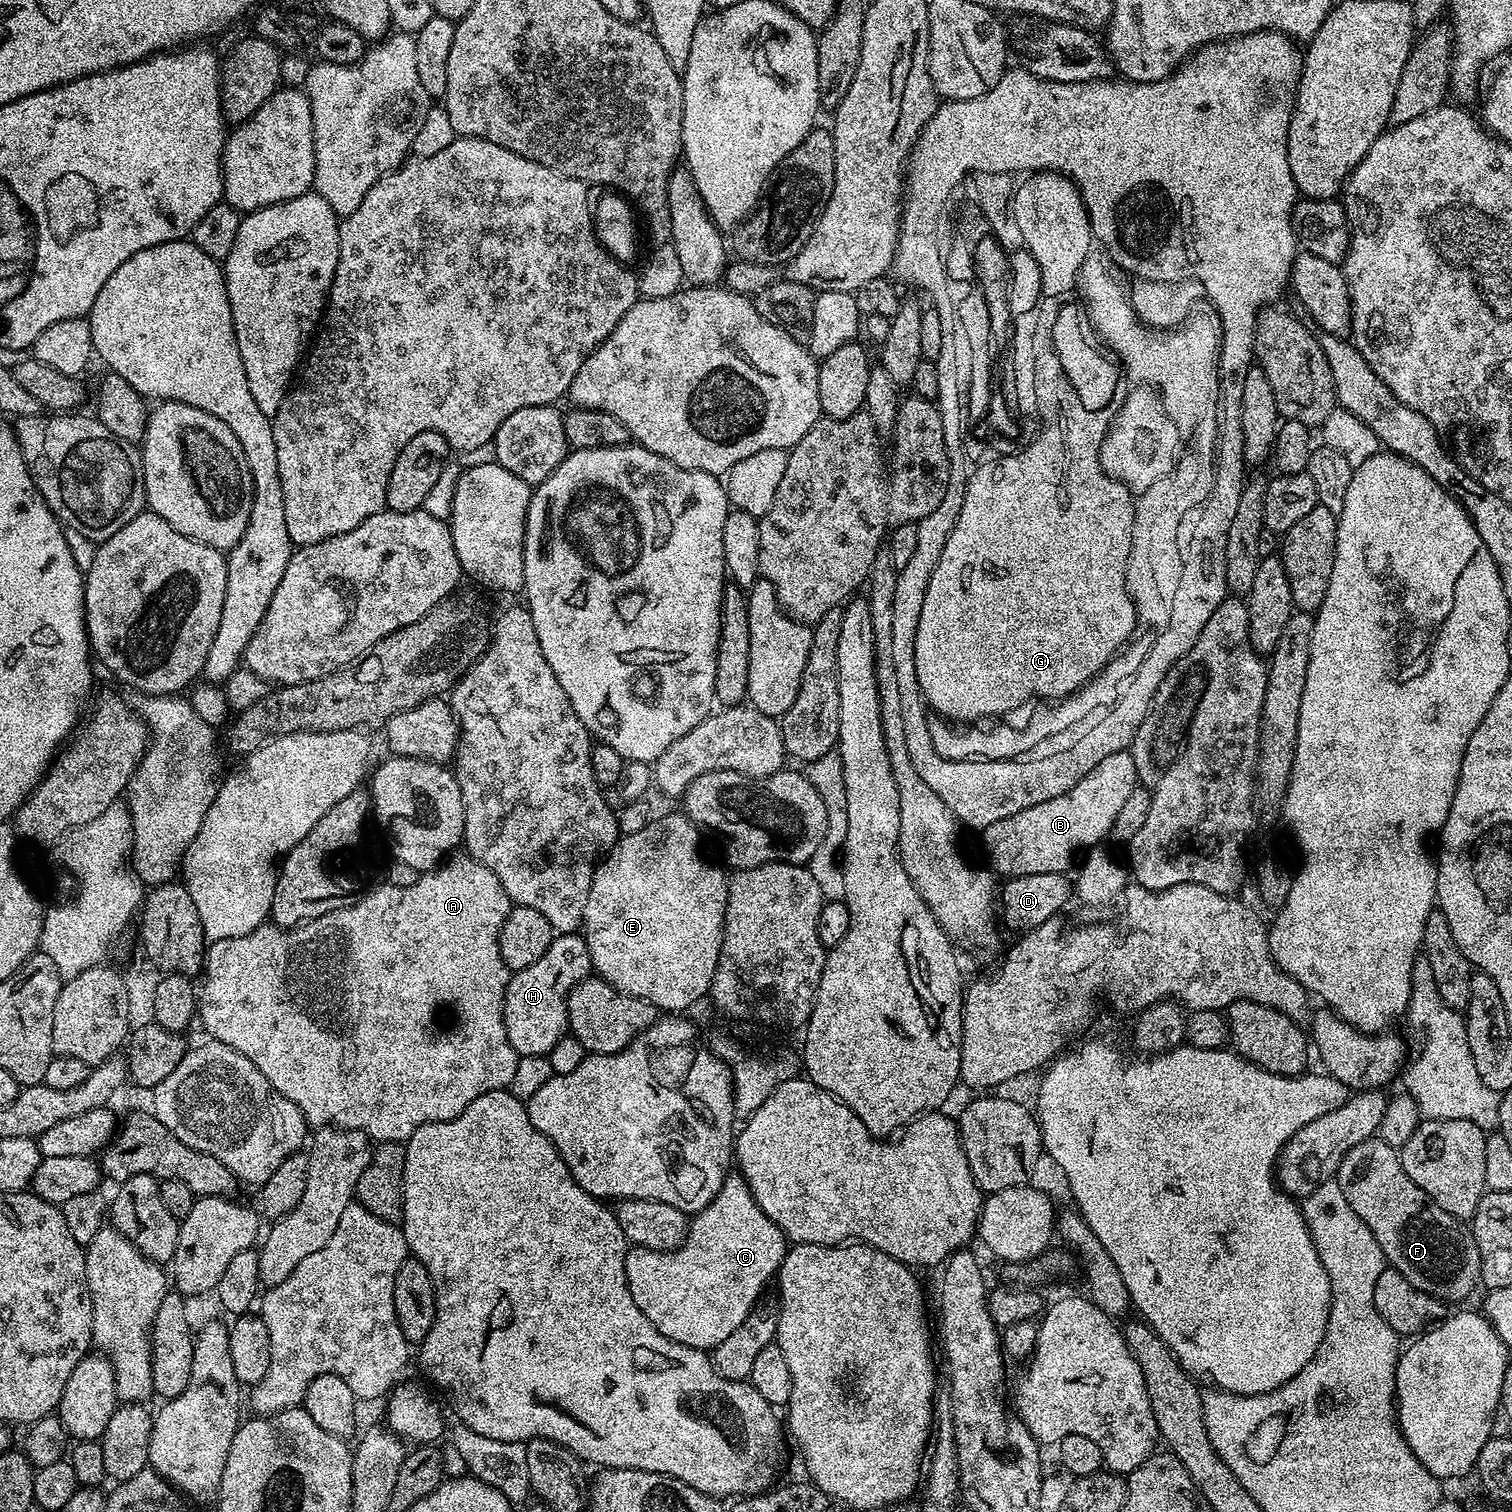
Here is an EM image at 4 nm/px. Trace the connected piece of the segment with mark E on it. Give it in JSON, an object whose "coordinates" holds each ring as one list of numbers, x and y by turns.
{"coordinates":[[672,810,668,816,659,818,637,833,621,835,616,841,616,845,608,851,608,855,601,859,596,866,596,873,590,882,590,898,586,898,586,910,584,911,584,923,582,925,582,935,584,941,588,943,590,958,595,975,606,981,610,986,614,986,620,992,630,994,634,998,642,998,650,1002,661,1013,664,1014,684,1014,687,1008,692,1008,700,999,707,997,712,991,712,979,714,970,718,966,718,954,722,950,724,941,724,915,726,914,726,902,728,901,728,876,725,869,719,863,711,864,704,857,704,852,700,849,701,829,697,828,683,811]]}

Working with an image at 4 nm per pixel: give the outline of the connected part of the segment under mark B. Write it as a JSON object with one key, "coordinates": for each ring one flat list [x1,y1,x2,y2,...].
{"coordinates":[[1131,751,1102,758,1102,762,1098,762,1082,782,1066,790,1066,794,1038,802,1038,806,1030,806,1030,810,1018,810,1018,814,1010,814,1010,818,1002,818,983,829,984,852,988,855,991,871,1004,878,1067,873,1076,855,1079,857,1085,850,1097,847,1107,837,1118,809,1137,786]]}

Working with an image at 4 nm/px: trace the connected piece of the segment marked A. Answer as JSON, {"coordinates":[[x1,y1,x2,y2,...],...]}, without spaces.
{"coordinates":[[456,854,445,859,440,867,421,874,414,886,399,888,381,883,381,888,365,891,355,904,335,908,299,928,285,930,265,922,250,930,250,934,242,934,242,938,211,941,206,948,202,973,204,985,201,983,198,988,199,1023,204,1023,211,1039,250,1058,250,1062,262,1070,270,1086,302,1110,309,1125,353,1128,365,1132,376,1142,406,1142,418,1126,458,1118,474,1098,507,1089,512,1083,518,1057,506,1036,504,995,510,970,502,958,500,931,513,907,512,899,502,890,502,882,498,882,494,870,486,870,482,862,470,855]]}

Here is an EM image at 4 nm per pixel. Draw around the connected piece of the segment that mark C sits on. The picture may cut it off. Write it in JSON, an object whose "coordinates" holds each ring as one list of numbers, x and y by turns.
{"coordinates":[[729,1174,722,1182,722,1190,701,1212,691,1217,688,1225,688,1237,672,1252,655,1252,650,1248,629,1247,624,1265,626,1266,626,1282,630,1286,630,1294,634,1294,634,1302,638,1302,638,1310,650,1318,652,1325,666,1338,678,1342,682,1346,690,1346,701,1350,711,1350,718,1342,726,1342,746,1314,755,1306,756,1300,765,1295,768,1283,773,1283,779,1273,780,1263,788,1253,790,1241,779,1226,766,1218,762,1206,754,1202,754,1194,750,1194,748,1184,739,1174]]}

